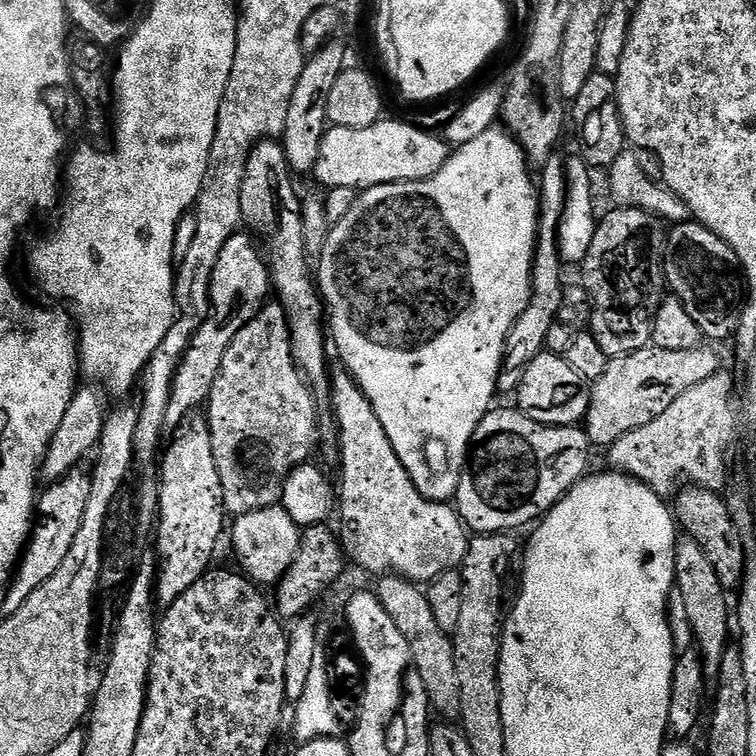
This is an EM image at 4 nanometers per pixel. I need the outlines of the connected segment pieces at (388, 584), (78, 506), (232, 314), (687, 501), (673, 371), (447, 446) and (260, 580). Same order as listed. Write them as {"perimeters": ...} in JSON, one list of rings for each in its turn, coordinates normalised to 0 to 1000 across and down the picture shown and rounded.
{"perimeters":[[[[508,759],[495,774],[497,790],[505,796],[511,812],[521,817],[521,828],[532,833],[537,849],[545,852],[545,877],[548,888],[556,893],[563,907],[566,930],[573,938],[583,942],[583,948],[598,950],[608,935],[608,914],[606,913],[606,881],[601,881],[601,854],[594,837],[579,828],[574,817],[574,807],[569,807],[566,784],[552,769],[540,767],[534,762]]],[[[110,618],[93,622],[77,636],[65,639],[63,647],[54,649],[50,656],[50,687],[46,689],[42,706],[30,737],[8,779],[5,788],[5,815],[17,815],[26,806],[40,786],[61,770],[61,765],[71,761],[71,754],[82,749],[87,733],[93,733],[93,722],[98,722],[98,712],[103,701],[108,701],[108,685],[114,685],[114,668],[119,660],[122,638],[120,623]]],[[[317,304],[303,315],[294,336],[288,336],[288,347],[278,368],[280,409],[272,426],[262,431],[262,442],[257,442],[230,495],[222,538],[224,562],[242,562],[258,546],[254,545],[258,540],[269,541],[274,536],[288,500],[288,489],[294,489],[294,474],[299,474],[299,463],[304,463],[304,452],[310,452],[315,437],[329,429],[356,401],[361,385],[360,361],[353,343],[345,329],[344,333],[339,329],[337,321],[340,319],[327,306]]],[[[910,643],[893,657],[892,681],[903,708],[911,709],[914,714],[923,717],[923,722],[929,722],[929,728],[934,728],[934,738],[939,738],[950,759],[950,770],[959,780],[978,779],[984,763],[985,710],[971,696],[963,661],[954,652],[942,651],[938,646]]],[[[858,458],[827,471],[806,475],[796,500],[782,509],[783,536],[778,538],[775,570],[784,589],[807,590],[817,585],[833,569],[865,558],[870,548],[878,546],[913,511],[934,505],[954,485],[952,471],[942,458],[927,458],[918,463],[876,463]]],[[[655,167],[655,168],[651,168],[651,169],[648,169],[648,171],[646,171],[646,172],[643,172],[643,175],[642,175],[642,176],[640,176],[640,177],[636,177],[636,179],[635,179],[635,180],[634,180],[634,181],[632,181],[632,183],[628,183],[628,185],[626,185],[626,187],[624,187],[624,188],[616,188],[616,189],[615,189],[615,190],[610,190],[610,192],[607,192],[607,194],[604,194],[604,196],[603,196],[603,197],[602,197],[602,200],[599,200],[599,201],[598,201],[598,202],[597,202],[597,205],[594,205],[594,208],[593,208],[593,213],[590,213],[590,216],[589,216],[589,217],[587,217],[587,218],[586,218],[586,220],[585,220],[585,225],[579,225],[579,230],[574,230],[574,231],[573,231],[573,233],[570,233],[570,234],[569,234],[569,235],[563,235],[563,237],[562,237],[562,238],[544,238],[544,239],[542,239],[542,241],[521,241],[521,242],[520,242],[520,243],[501,243],[501,245],[500,245],[500,246],[495,246],[495,247],[493,247],[493,249],[484,249],[484,250],[480,250],[480,253],[478,253],[478,254],[476,254],[476,255],[475,255],[475,258],[472,258],[472,262],[471,262],[471,271],[470,271],[470,272],[468,272],[468,274],[467,274],[467,275],[466,275],[466,276],[464,276],[464,278],[463,278],[463,280],[462,280],[462,282],[460,282],[460,283],[458,283],[458,288],[452,288],[452,290],[451,290],[451,291],[447,291],[447,292],[443,292],[443,295],[440,295],[440,296],[439,296],[439,298],[438,298],[438,300],[439,300],[439,304],[438,304],[438,306],[437,306],[437,307],[435,307],[435,310],[434,310],[434,313],[431,313],[431,315],[430,315],[430,317],[429,317],[429,329],[426,329],[426,331],[425,331],[425,333],[423,333],[423,360],[422,360],[422,354],[421,354],[421,380],[422,380],[422,382],[423,382],[423,390],[425,390],[425,393],[426,393],[426,396],[427,396],[427,398],[429,398],[429,406],[430,406],[430,409],[431,409],[431,418],[433,418],[433,422],[434,422],[434,423],[435,423],[435,425],[437,425],[437,434],[438,434],[438,423],[439,423],[439,434],[440,434],[440,437],[442,437],[442,438],[444,438],[444,439],[460,439],[460,438],[463,438],[463,437],[464,437],[464,434],[466,434],[466,450],[460,450],[460,451],[458,451],[458,452],[456,452],[456,455],[455,455],[455,460],[456,460],[456,463],[458,463],[458,464],[460,464],[460,467],[458,467],[458,468],[456,468],[456,471],[455,471],[455,481],[454,481],[454,485],[455,485],[455,487],[456,487],[456,488],[459,488],[459,491],[462,491],[462,492],[464,492],[464,495],[466,495],[466,499],[468,499],[468,500],[470,500],[470,503],[471,503],[471,504],[472,504],[472,505],[474,505],[474,511],[475,511],[475,512],[476,512],[476,513],[478,513],[478,515],[479,515],[479,516],[480,516],[480,519],[481,519],[481,520],[483,520],[483,521],[484,521],[484,526],[485,526],[485,528],[487,528],[487,530],[488,530],[488,532],[489,532],[489,537],[495,537],[495,548],[500,548],[500,558],[505,558],[505,569],[511,569],[511,579],[516,579],[516,590],[521,590],[521,595],[522,595],[522,597],[524,597],[524,599],[525,599],[525,601],[526,601],[526,606],[528,606],[528,607],[529,607],[529,610],[530,610],[530,611],[532,611],[532,616],[533,616],[533,618],[534,618],[534,620],[536,620],[536,622],[538,622],[538,623],[540,623],[540,626],[541,626],[541,627],[542,627],[542,632],[544,632],[544,634],[545,634],[545,636],[546,636],[546,638],[548,638],[548,643],[549,643],[549,644],[550,644],[550,647],[552,647],[552,648],[554,648],[554,649],[556,649],[556,652],[558,652],[558,655],[560,655],[560,656],[562,656],[562,659],[563,659],[563,660],[566,660],[566,661],[581,661],[581,663],[583,663],[583,664],[593,664],[593,663],[597,663],[597,661],[598,661],[598,660],[599,660],[599,657],[602,657],[602,655],[603,655],[603,649],[604,649],[604,648],[606,648],[606,638],[607,638],[607,636],[608,636],[608,628],[611,628],[611,626],[612,626],[612,624],[614,624],[614,616],[615,616],[615,614],[618,614],[618,612],[619,612],[619,599],[620,599],[620,597],[622,597],[622,594],[623,594],[623,591],[624,591],[624,589],[626,589],[626,586],[624,586],[624,581],[626,581],[626,579],[627,579],[627,574],[628,574],[628,573],[630,573],[630,566],[631,566],[631,563],[634,563],[634,561],[635,561],[635,560],[636,560],[636,558],[638,558],[638,556],[639,556],[639,553],[640,553],[640,550],[642,550],[642,548],[643,548],[643,546],[644,546],[644,545],[647,545],[647,542],[648,542],[648,541],[649,541],[649,540],[651,540],[651,538],[652,538],[652,534],[651,534],[651,528],[653,528],[653,526],[655,526],[655,524],[659,524],[659,509],[660,509],[660,505],[661,505],[661,484],[663,484],[663,481],[665,481],[665,479],[667,479],[667,463],[668,463],[668,460],[671,460],[671,459],[672,459],[672,443],[675,443],[675,440],[676,440],[676,439],[677,439],[677,434],[679,434],[679,431],[680,431],[680,430],[683,430],[683,423],[684,423],[684,422],[685,422],[685,419],[688,419],[688,418],[689,418],[689,415],[692,415],[692,414],[693,414],[693,411],[694,411],[694,410],[696,410],[696,405],[697,405],[697,403],[698,403],[698,402],[701,402],[701,401],[702,401],[702,399],[704,399],[704,348],[705,348],[705,347],[706,347],[706,341],[708,341],[708,340],[709,340],[709,311],[710,311],[710,310],[712,310],[712,294],[713,294],[713,292],[714,292],[714,262],[713,262],[713,258],[712,258],[712,249],[710,249],[710,245],[709,245],[709,243],[708,243],[708,242],[706,242],[706,233],[702,233],[702,230],[701,230],[701,229],[698,229],[698,226],[701,226],[701,218],[700,218],[700,216],[698,216],[698,208],[697,208],[697,206],[694,206],[694,204],[693,204],[693,197],[692,197],[692,194],[690,194],[690,192],[689,192],[689,189],[688,189],[688,187],[687,187],[687,184],[684,184],[684,181],[683,181],[683,180],[681,180],[681,179],[679,179],[679,176],[677,176],[677,175],[676,175],[676,173],[672,173],[672,172],[668,172],[668,171],[667,171],[667,169],[665,169],[665,168],[661,168],[661,167]]],[[[373,669],[336,675],[324,683],[311,684],[310,692],[312,694],[308,698],[306,694],[304,709],[307,704],[307,725],[312,729],[313,738],[317,739],[319,749],[316,747],[316,750],[325,758],[328,766],[340,774],[357,772],[357,775],[365,775],[369,772],[396,733],[399,705],[397,694],[389,690],[389,685],[384,685],[384,680]]]]}

